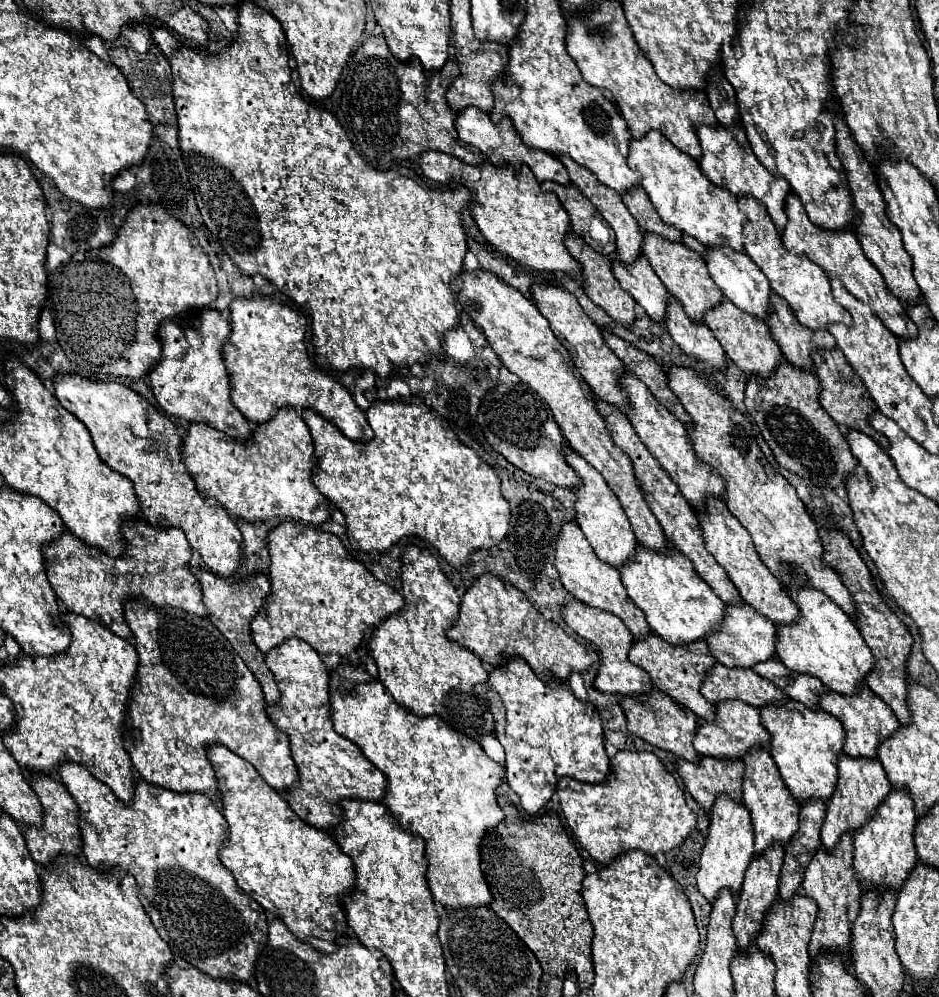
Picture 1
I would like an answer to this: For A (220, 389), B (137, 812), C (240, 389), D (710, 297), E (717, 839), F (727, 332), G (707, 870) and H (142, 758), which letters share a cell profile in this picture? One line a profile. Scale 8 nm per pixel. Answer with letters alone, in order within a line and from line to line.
A
B
C
D
E G
F
H

